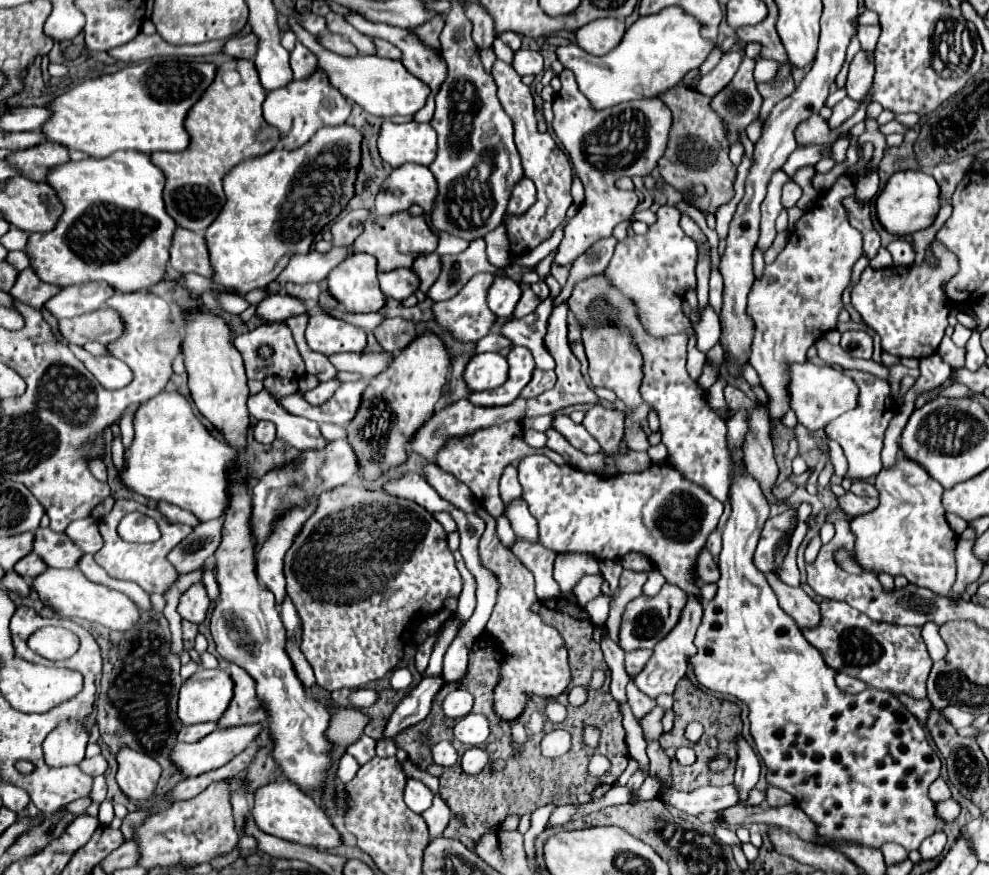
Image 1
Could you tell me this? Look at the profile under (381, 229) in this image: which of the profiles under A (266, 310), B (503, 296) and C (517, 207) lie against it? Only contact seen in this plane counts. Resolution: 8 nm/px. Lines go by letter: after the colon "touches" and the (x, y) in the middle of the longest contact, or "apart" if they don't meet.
A: apart
B: apart
C: apart

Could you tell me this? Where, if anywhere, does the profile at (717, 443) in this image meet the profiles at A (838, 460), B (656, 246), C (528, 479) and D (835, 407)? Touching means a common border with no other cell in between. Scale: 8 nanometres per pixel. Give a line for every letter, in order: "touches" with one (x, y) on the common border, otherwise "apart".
A: apart
B: touches (637, 311)
C: touches (692, 481)
D: apart

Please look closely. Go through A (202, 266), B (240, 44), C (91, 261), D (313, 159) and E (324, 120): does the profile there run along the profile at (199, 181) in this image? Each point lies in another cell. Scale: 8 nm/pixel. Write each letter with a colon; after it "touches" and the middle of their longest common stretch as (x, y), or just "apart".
A: touches (191, 230)
B: touches (240, 58)
C: touches (163, 190)
D: touches (223, 187)
E: touches (268, 122)

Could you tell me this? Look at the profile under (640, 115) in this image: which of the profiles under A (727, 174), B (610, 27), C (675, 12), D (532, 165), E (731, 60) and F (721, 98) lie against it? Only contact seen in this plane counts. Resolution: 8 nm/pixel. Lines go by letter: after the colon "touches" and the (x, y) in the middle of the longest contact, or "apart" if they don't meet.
A: touches (669, 129)
B: apart
C: touches (603, 107)
D: touches (566, 154)
E: apart
F: apart

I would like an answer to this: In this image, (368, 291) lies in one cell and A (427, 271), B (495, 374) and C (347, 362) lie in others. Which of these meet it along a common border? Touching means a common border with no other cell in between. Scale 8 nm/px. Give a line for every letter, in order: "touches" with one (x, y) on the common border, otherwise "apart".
A: apart
B: apart
C: apart

